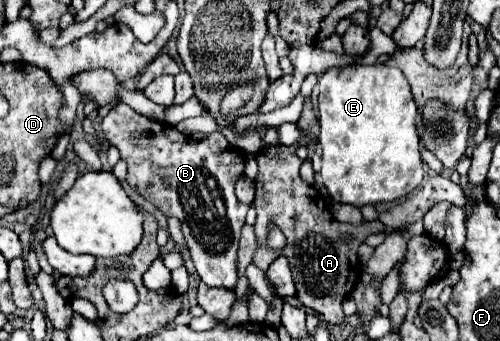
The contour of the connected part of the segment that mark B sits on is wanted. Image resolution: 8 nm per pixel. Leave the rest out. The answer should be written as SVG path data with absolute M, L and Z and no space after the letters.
M126 104L114 106L104 116L102 140L116 146L122 160L126 160L128 184L146 192L150 202L166 216L176 216L180 220L182 234L202 282L234 290L238 282L236 256L240 230L248 210L248 204L242 204L234 194L234 184L244 170L240 150L232 146L222 132L214 132L202 142L174 130L170 124L136 114Z

